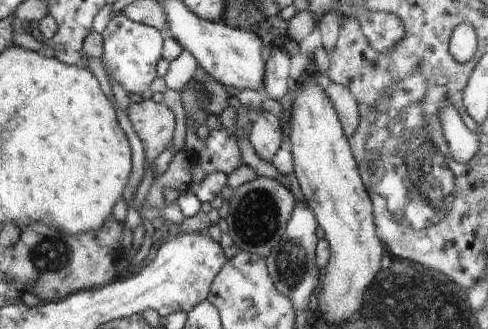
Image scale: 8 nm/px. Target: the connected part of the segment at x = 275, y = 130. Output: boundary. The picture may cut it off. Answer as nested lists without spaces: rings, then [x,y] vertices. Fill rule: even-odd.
[[[264,109],[258,112],[256,120],[251,125],[249,139],[257,155],[270,162],[280,151],[283,139],[283,127],[279,118]]]

